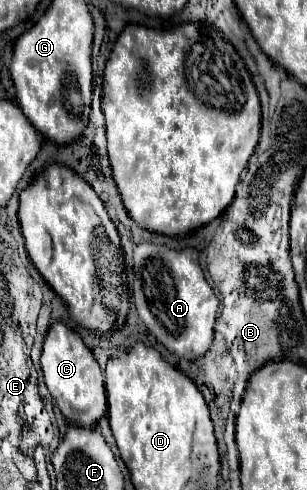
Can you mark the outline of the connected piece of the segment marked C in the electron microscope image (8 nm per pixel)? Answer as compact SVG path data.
M54 322L44 338L42 350L42 374L44 382L56 400L64 418L78 426L94 426L106 412L106 388L104 374L78 332L70 330L64 322Z

